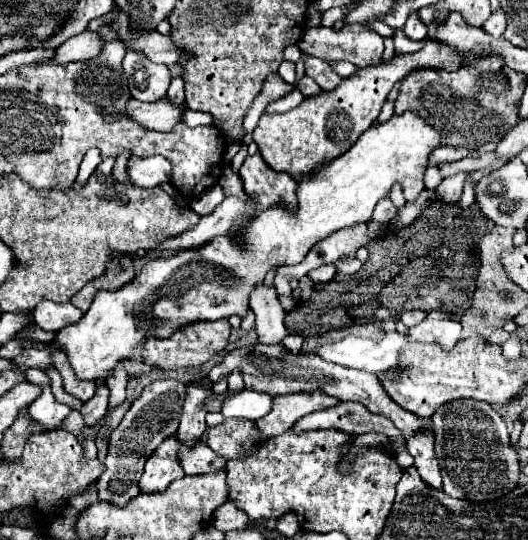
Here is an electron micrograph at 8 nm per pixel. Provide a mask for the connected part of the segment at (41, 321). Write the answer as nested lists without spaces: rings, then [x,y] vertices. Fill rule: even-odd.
[[[39,301],[35,307],[35,323],[43,331],[59,331],[67,325],[77,323],[83,317],[83,311],[71,303],[55,303],[55,301]]]

